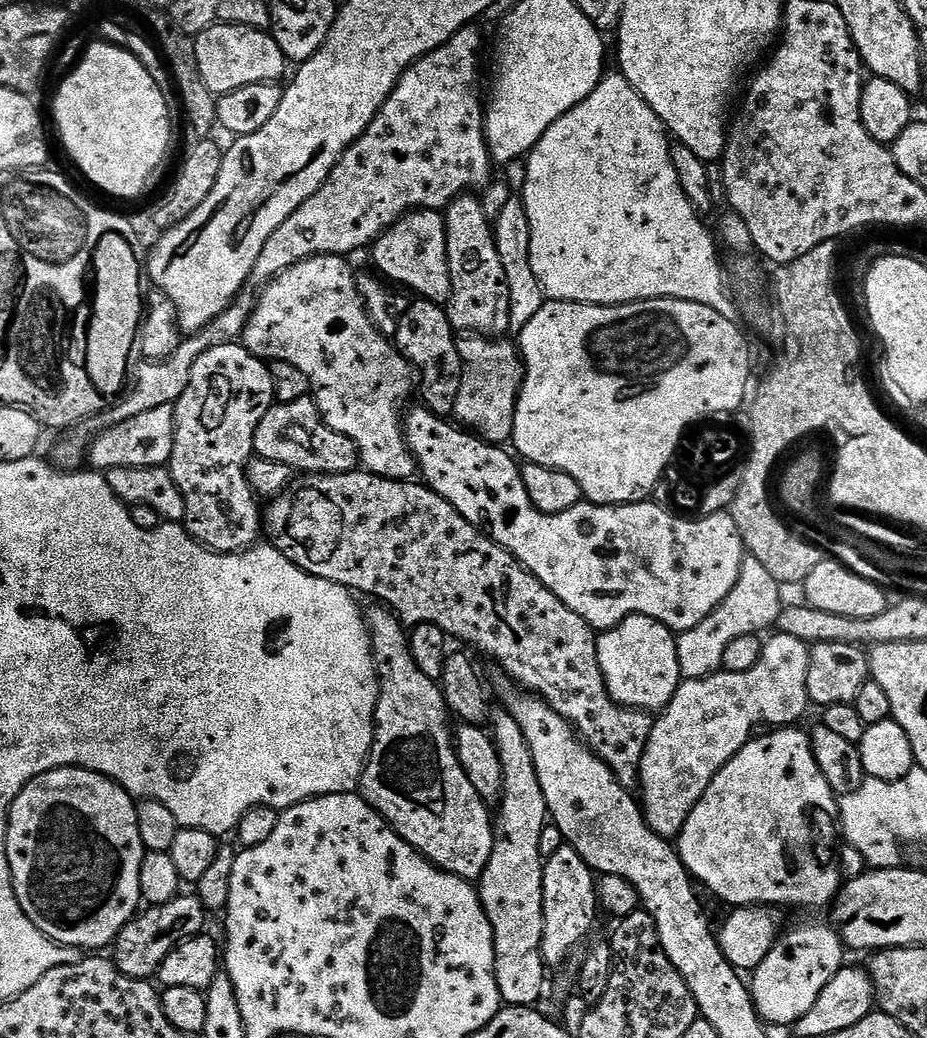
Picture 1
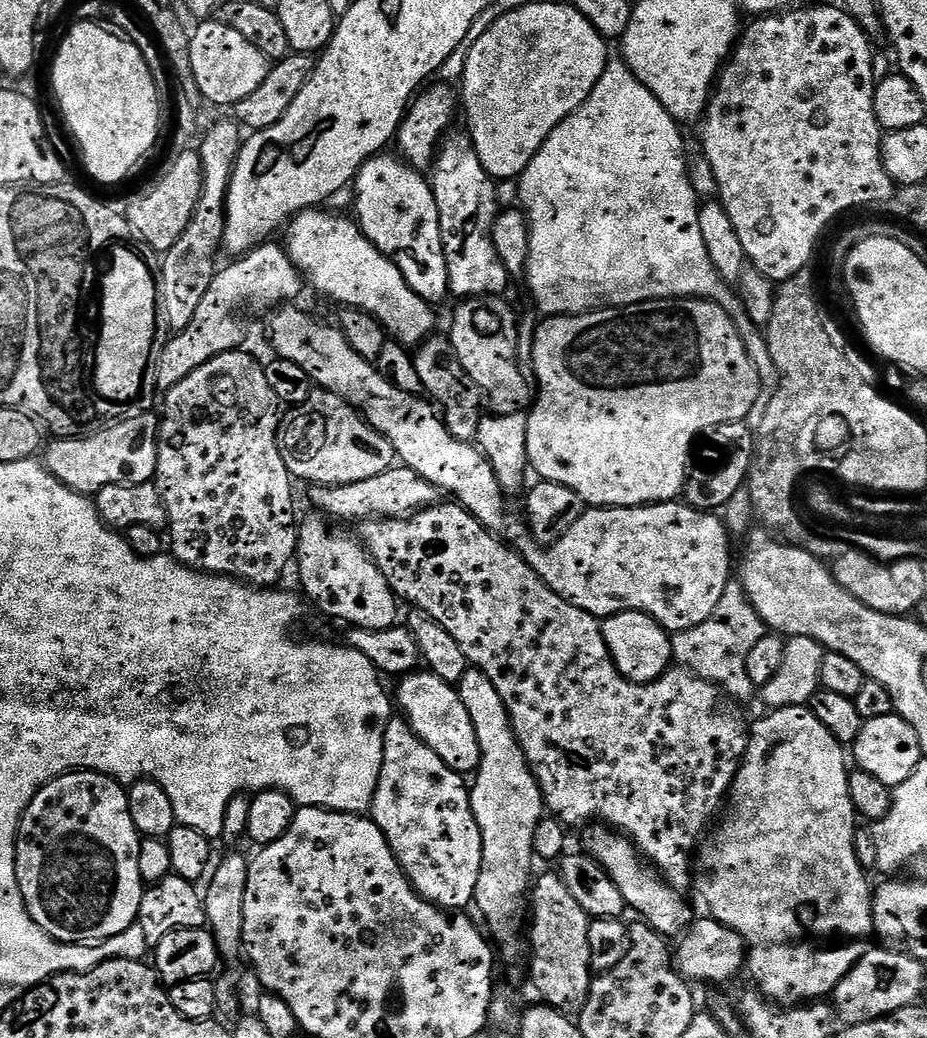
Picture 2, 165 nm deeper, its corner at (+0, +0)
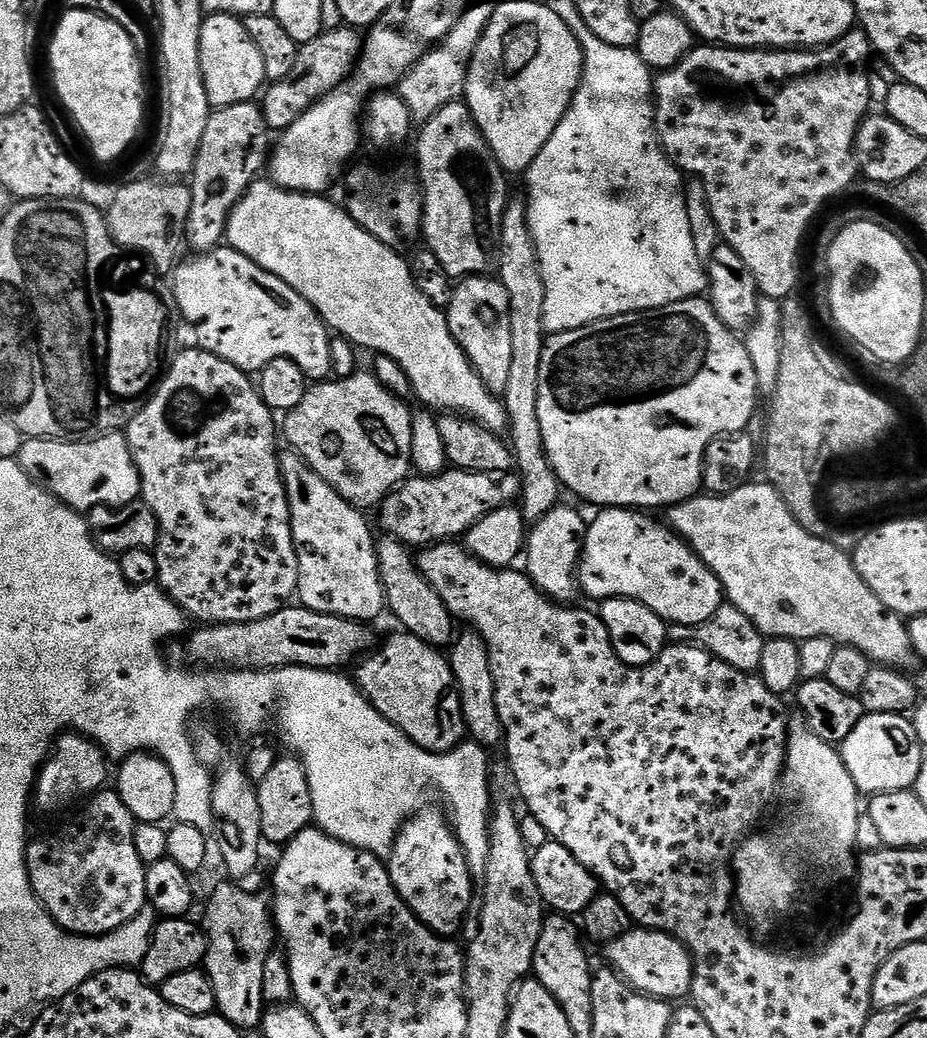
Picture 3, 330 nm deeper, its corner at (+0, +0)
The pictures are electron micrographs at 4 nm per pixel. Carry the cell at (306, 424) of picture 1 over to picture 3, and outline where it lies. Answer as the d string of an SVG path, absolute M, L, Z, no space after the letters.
M356 371L353 376L333 379L331 382L316 382L308 389L308 393L302 398L302 402L298 402L298 406L294 406L294 410L287 413L282 420L282 436L288 439L287 447L295 452L297 456L301 456L308 467L313 468L318 474L318 478L322 478L322 482L326 482L334 489L342 498L346 498L346 502L350 502L356 508L361 510L375 509L383 502L388 495L391 494L405 480L409 479L410 473L413 471L412 466L412 414L413 409L407 408L405 401L401 397L396 396L390 390L386 390L386 386L382 386L382 382L378 382L378 378L371 371Z

